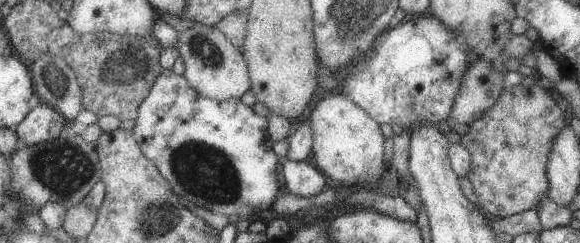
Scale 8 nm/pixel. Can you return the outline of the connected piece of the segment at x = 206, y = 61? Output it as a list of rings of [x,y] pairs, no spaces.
[[[194,24],[184,32],[178,32],[178,54],[184,60],[184,78],[188,84],[204,98],[212,100],[240,100],[244,92],[250,90],[248,64],[244,54],[232,46],[224,34],[216,28]]]

